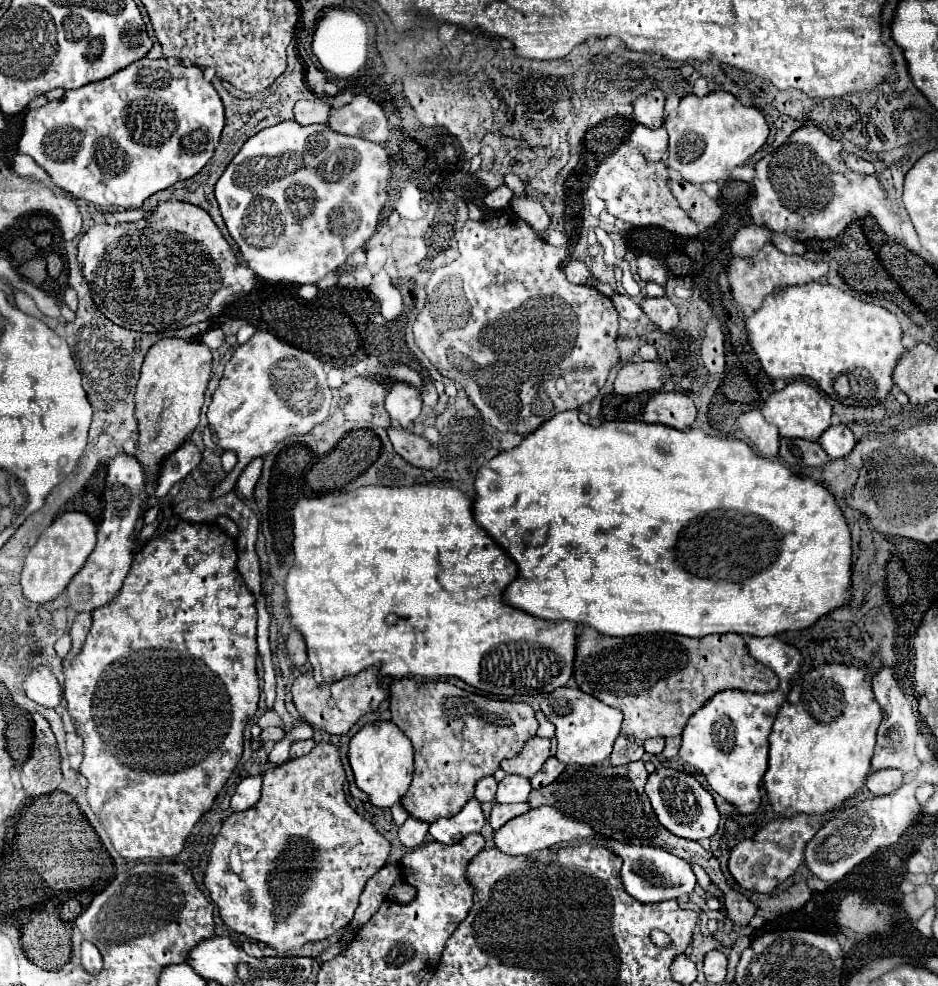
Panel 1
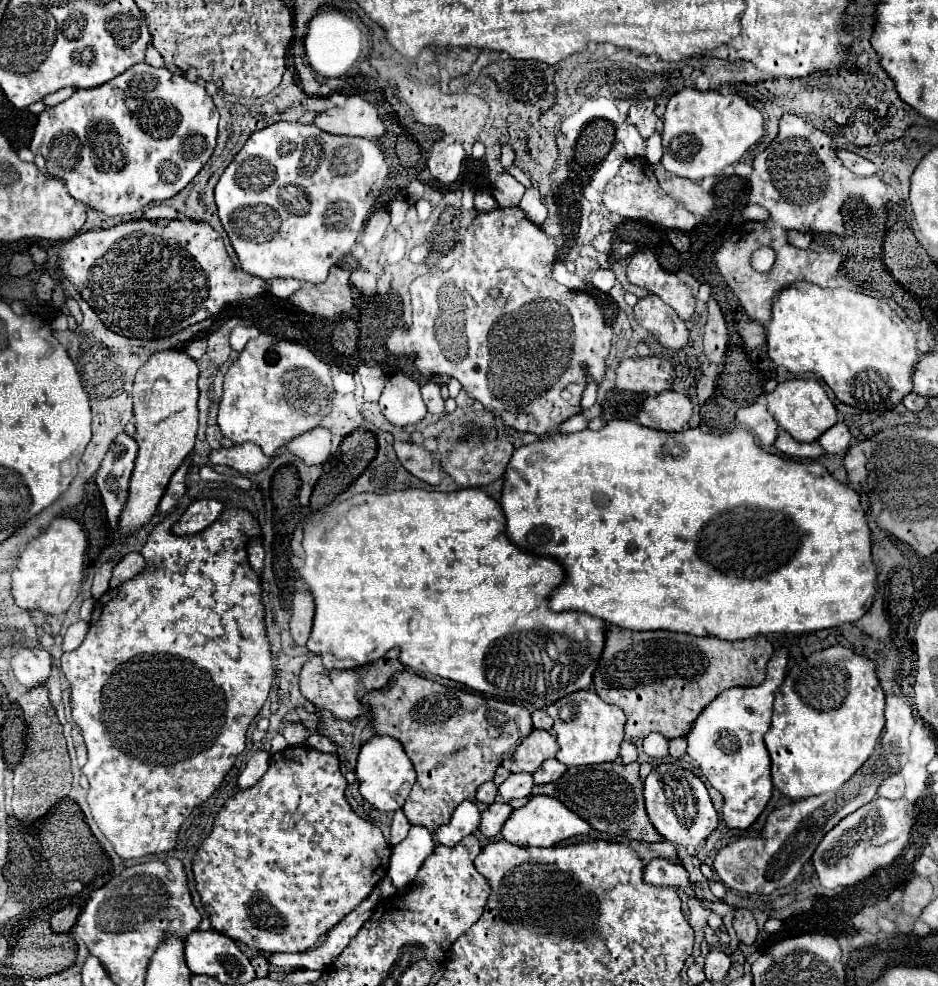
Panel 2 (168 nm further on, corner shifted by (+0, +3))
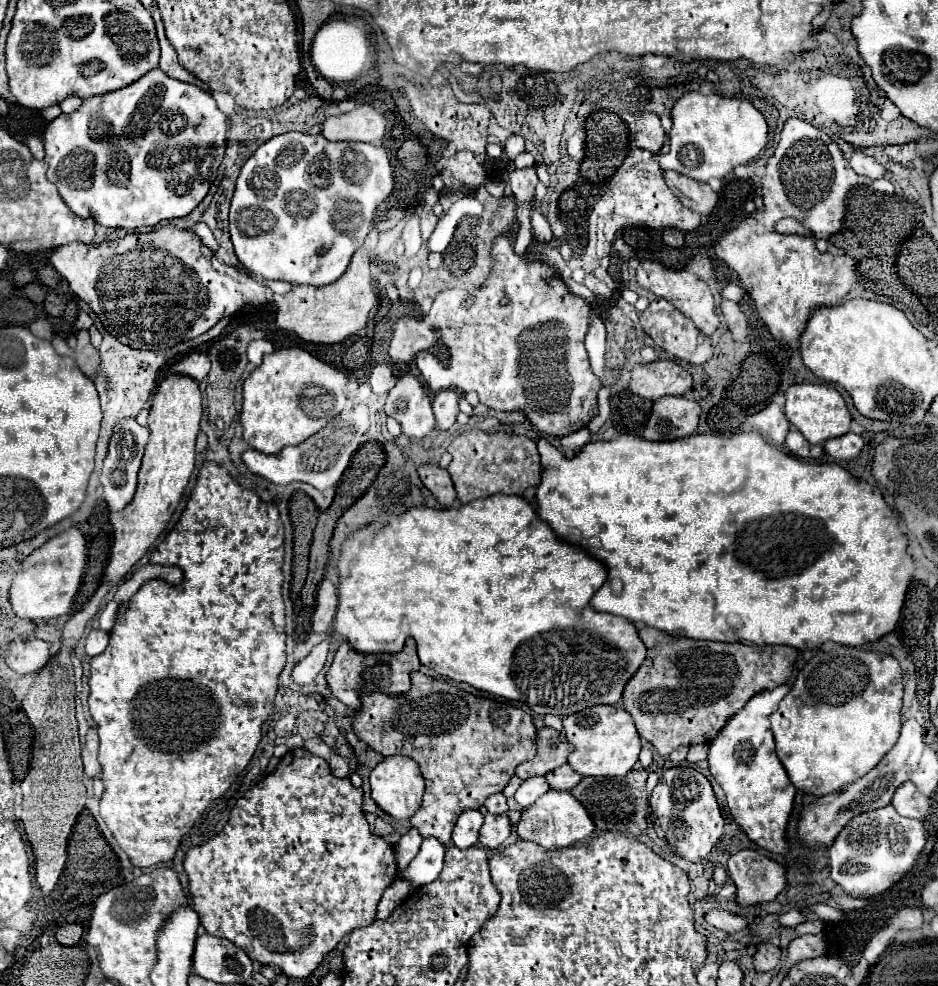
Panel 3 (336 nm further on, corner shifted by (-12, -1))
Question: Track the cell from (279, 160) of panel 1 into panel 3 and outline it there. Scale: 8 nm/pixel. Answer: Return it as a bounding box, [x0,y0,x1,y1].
[230,132,394,286]

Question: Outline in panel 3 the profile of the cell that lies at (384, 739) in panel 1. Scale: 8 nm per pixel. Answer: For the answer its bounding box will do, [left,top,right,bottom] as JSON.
[370,756,424,820]

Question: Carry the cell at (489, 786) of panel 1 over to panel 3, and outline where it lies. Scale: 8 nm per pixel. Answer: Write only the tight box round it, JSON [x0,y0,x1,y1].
[486,794,508,814]

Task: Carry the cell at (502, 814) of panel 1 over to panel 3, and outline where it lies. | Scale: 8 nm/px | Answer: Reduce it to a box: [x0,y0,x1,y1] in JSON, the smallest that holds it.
[480,816,510,848]

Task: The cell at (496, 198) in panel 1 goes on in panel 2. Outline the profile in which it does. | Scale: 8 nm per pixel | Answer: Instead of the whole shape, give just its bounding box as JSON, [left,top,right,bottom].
[494,172,526,208]

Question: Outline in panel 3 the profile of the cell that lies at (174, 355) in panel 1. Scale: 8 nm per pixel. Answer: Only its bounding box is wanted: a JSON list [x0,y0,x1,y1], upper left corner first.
[102,376,202,586]

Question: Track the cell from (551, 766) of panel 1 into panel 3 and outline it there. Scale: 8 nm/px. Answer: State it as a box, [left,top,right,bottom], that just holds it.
[546,764,582,790]

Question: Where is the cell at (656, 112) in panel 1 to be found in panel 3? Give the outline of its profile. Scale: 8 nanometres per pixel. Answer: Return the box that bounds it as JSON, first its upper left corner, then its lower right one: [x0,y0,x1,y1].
[636,114,666,154]

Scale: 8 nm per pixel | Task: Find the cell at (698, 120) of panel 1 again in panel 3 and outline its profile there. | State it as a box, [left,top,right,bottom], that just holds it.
[654,92,768,182]

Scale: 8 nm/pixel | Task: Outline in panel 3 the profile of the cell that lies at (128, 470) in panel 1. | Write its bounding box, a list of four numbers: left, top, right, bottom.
[100,418,150,510]

